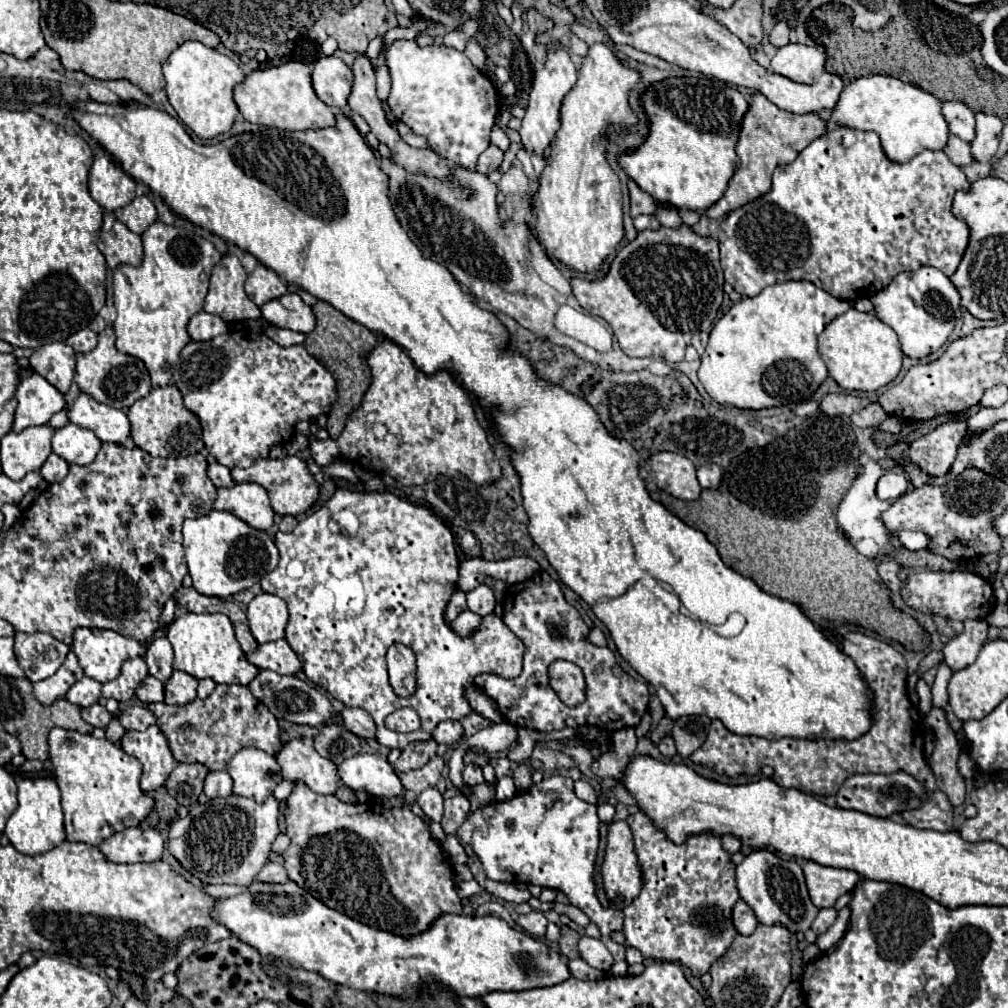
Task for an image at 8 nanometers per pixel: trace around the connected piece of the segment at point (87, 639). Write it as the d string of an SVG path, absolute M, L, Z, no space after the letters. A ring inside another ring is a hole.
M77 628L73 632L71 652L77 656L85 676L107 682L119 676L123 660L145 654L145 644L133 642L113 630Z

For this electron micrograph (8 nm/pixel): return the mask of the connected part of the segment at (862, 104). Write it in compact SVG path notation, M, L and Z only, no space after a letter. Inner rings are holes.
M873 74L857 78L845 86L845 94L841 94L837 110L833 110L833 120L839 126L877 132L887 158L903 164L923 150L943 150L947 146L949 124L941 108L943 102L933 94L893 76Z

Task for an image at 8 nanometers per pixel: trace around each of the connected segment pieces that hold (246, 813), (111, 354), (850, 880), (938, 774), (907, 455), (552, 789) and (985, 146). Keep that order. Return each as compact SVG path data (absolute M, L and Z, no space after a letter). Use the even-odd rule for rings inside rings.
M227 796L197 804L185 818L179 818L169 828L169 852L181 866L199 878L203 884L241 884L255 880L261 866L267 862L271 844L279 834L279 800L269 796L263 804L249 798Z
M105 328L103 332L99 332L99 344L91 352L77 354L75 382L97 402L103 402L121 410L127 410L135 400L147 396L151 390L151 378L145 364L139 358L123 354L115 348L113 328Z
M805 862L803 874L811 902L817 908L833 908L837 898L851 892L859 880L859 874L853 870L829 868L815 862Z
M937 706L931 708L925 724L935 732L935 750L929 762L937 780L937 788L949 796L949 802L953 806L959 806L965 800L965 780L957 770L961 748L957 744L955 732L947 722L945 710Z
M963 420L941 424L933 432L913 440L909 448L903 450L902 460L929 476L943 476L957 458L957 446L965 430L967 424Z
M551 776L533 784L527 792L515 794L505 802L491 802L475 812L469 812L457 830L459 844L467 844L485 866L485 874L497 882L537 884L561 890L581 908L601 930L601 942L609 948L615 960L625 958L625 948L611 940L611 934L623 930L623 912L601 908L595 888L593 870L599 846L597 806L579 800L573 792L569 776Z
M983 112L975 114L975 120L977 120L977 136L971 142L973 158L977 162L989 162L999 148L1003 122L997 116L989 116Z

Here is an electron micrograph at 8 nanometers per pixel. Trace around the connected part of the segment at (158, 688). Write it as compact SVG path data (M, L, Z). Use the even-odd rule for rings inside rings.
M147 676L143 680L143 684L135 690L135 696L139 702L143 704L151 704L151 702L163 702L163 682L153 678L153 676Z

